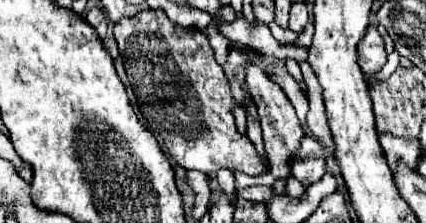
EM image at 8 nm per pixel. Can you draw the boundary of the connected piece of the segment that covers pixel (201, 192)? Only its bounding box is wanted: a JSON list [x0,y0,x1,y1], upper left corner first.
[185,170,211,206]

